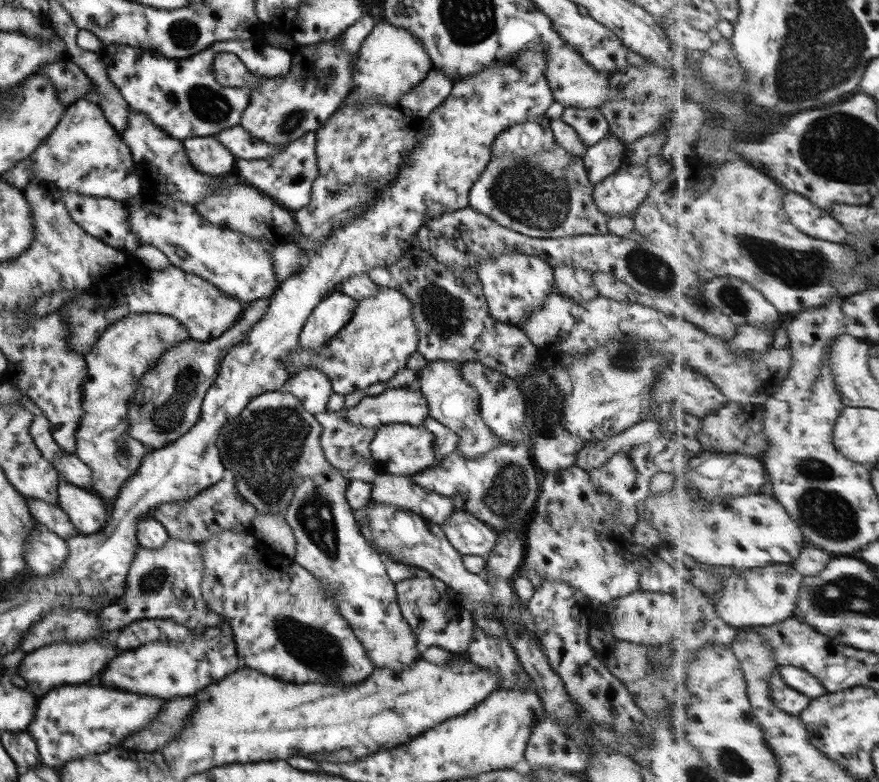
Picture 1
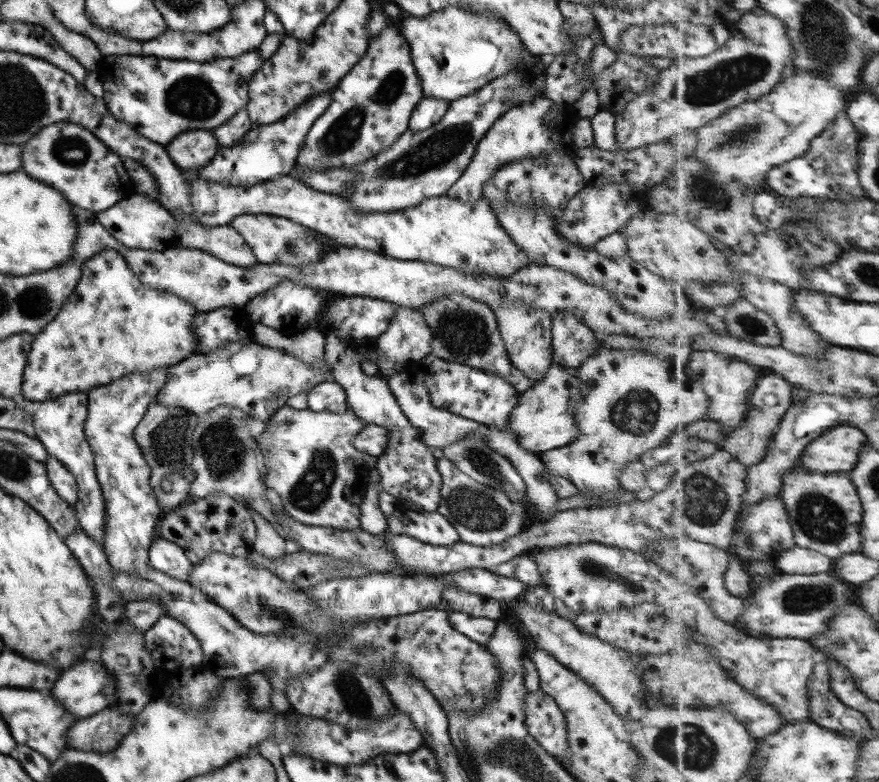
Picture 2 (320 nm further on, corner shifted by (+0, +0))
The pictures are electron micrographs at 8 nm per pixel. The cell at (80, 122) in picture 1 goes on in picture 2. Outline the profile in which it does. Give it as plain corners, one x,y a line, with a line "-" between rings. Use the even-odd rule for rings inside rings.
69,119
43,126
24,142
20,162
19,170
58,190
70,205
92,213
107,210
132,193
131,180
122,159
95,138
91,131

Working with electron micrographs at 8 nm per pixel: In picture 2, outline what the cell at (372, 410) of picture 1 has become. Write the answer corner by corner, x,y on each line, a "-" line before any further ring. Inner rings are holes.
286,405
277,409
270,416
268,422
271,422
271,424
267,424
267,426
265,426
265,430
254,437
253,442
255,443
254,446
258,447
258,450
260,450
260,454
262,455
262,460
260,462
260,464
264,467
262,482
264,482
264,486
266,486
267,489
271,488
273,493
280,499
278,505
281,510
305,526
328,527
335,528
337,530
355,530
356,528
360,528
359,506
366,492
369,469
363,463
364,460
362,458
364,457
364,453
358,453
357,450
355,450
355,447
351,444
351,440
353,440
353,438
355,438
355,434
357,434
359,430
363,430
363,426
367,426
367,424
363,424
363,422
361,422
358,415
351,410
349,405
346,405
343,412
333,413
313,412
309,409
293,409

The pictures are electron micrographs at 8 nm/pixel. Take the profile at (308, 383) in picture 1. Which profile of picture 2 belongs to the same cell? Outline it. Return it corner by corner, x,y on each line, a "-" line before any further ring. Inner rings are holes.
325,380
307,392
306,404
306,409
313,412
343,412
346,408
345,392
335,381

